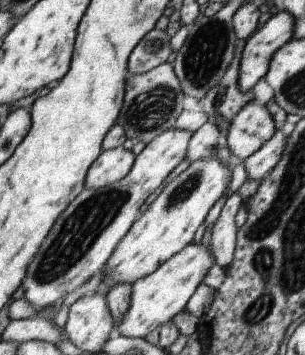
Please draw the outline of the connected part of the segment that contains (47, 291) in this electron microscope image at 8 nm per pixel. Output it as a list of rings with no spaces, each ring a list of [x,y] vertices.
[[[172,127],[165,132],[161,132],[159,136],[155,136],[151,142],[148,142],[144,148],[134,156],[133,166],[119,182],[114,182],[102,186],[101,188],[89,188],[79,192],[69,206],[55,218],[49,234],[43,238],[39,250],[35,252],[35,256],[31,258],[31,262],[27,264],[27,272],[20,282],[21,290],[23,290],[23,298],[33,306],[37,311],[42,311],[47,306],[52,306],[55,300],[63,298],[65,294],[71,292],[77,286],[81,286],[88,278],[101,271],[107,258],[111,256],[117,242],[127,234],[127,230],[131,228],[134,220],[139,216],[139,208],[143,201],[155,188],[157,188],[167,177],[169,172],[186,159],[187,146],[189,146],[189,138],[193,132],[181,130]]]

